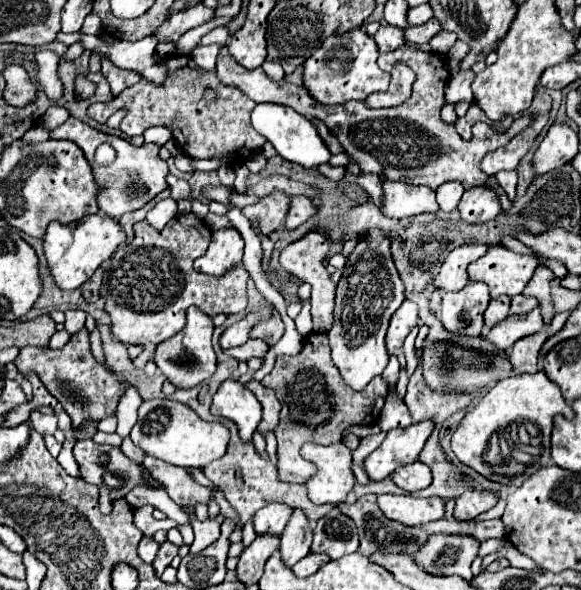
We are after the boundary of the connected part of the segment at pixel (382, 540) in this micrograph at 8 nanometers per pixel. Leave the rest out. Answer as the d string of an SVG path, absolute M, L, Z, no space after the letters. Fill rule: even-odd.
M364 495L360 497L356 503L352 505L346 505L342 503L340 505L342 513L350 515L350 519L354 519L354 523L358 525L358 533L360 533L360 547L358 551L366 553L366 557L372 557L374 553L404 553L404 555L416 555L418 549L422 545L426 545L428 541L428 533L418 525L418 527L408 527L408 525L402 525L398 521L392 521L388 519L378 503L376 503L376 495Z

